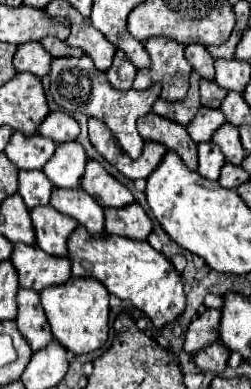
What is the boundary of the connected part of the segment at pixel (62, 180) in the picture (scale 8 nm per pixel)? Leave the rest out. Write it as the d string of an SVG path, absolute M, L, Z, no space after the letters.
M79 142L57 146L57 154L45 164L45 176L55 188L79 188L85 172L87 154Z

